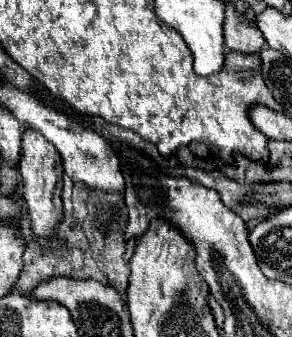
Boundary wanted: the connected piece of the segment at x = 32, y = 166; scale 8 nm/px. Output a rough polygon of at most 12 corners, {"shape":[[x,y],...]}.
{"shape":[[34,130],[18,162],[32,232],[62,220],[62,162]]}

